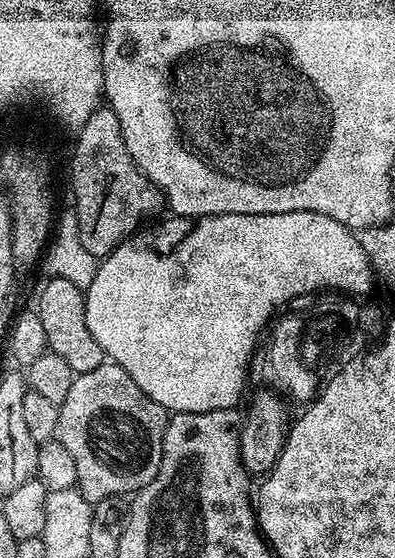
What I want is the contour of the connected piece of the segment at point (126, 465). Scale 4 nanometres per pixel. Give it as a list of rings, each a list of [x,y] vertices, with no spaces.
[[[106,363],[95,367],[95,371],[87,371],[74,376],[71,391],[67,391],[67,399],[59,407],[59,423],[57,437],[67,447],[71,459],[75,459],[76,488],[89,502],[96,503],[108,497],[125,497],[136,494],[155,475],[161,466],[163,455],[163,435],[167,424],[167,411],[155,399],[151,399],[123,371],[123,367]]]

